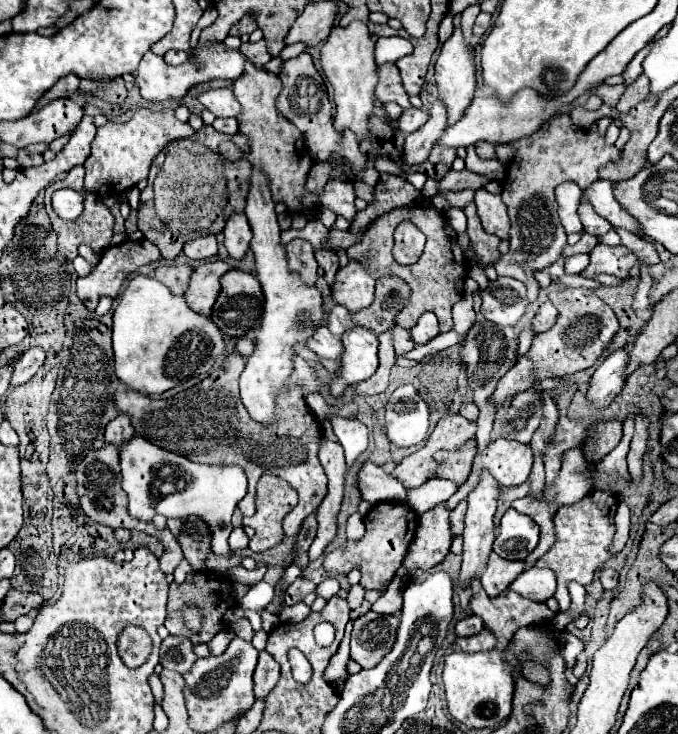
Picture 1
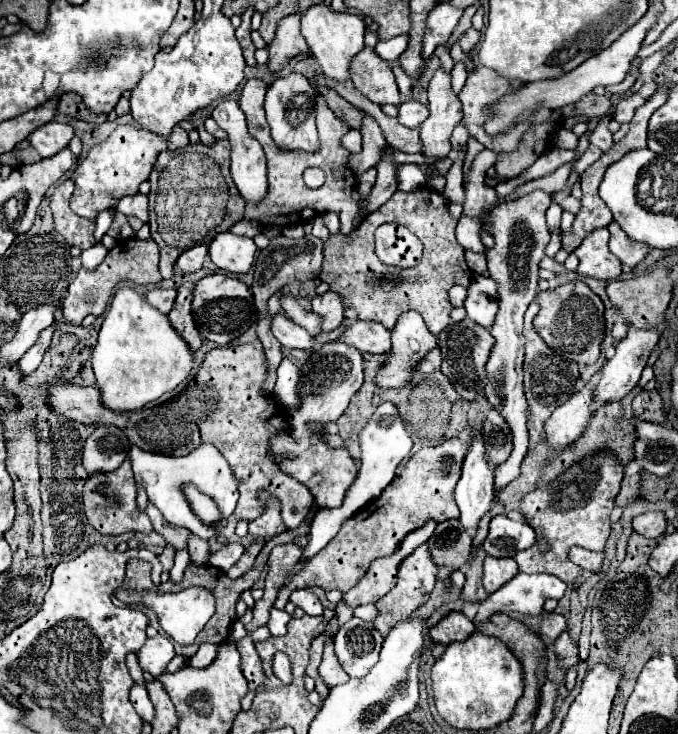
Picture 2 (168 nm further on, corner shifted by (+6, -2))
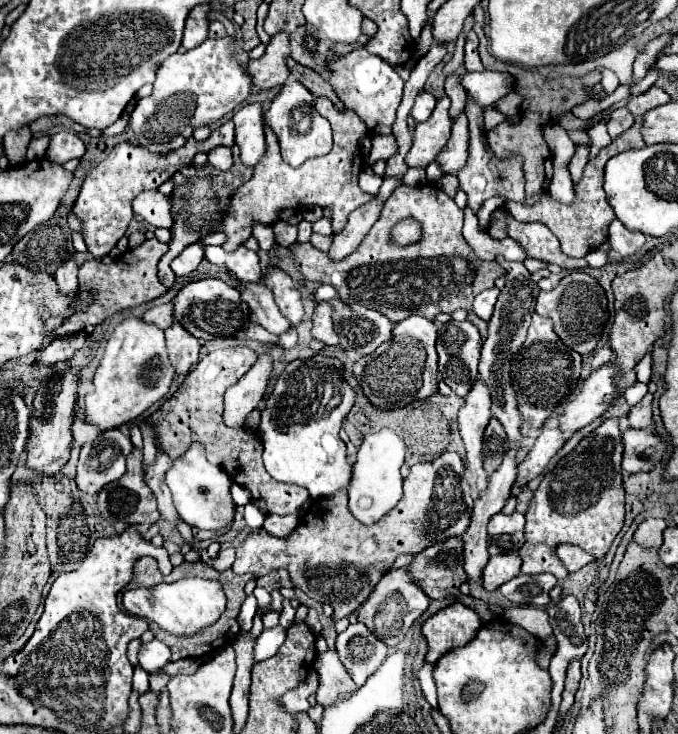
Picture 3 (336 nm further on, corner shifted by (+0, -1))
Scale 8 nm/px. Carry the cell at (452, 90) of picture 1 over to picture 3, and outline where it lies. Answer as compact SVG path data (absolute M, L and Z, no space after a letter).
M444 97L438 101L432 117L424 123L418 123L414 129L414 143L406 155L408 167L428 167L438 153L446 147L450 139L450 99Z

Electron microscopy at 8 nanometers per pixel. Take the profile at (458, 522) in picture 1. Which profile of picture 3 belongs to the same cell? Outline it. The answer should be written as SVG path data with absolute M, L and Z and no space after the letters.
M448 537L444 543L434 543L420 551L412 565L410 573L414 581L426 591L432 599L456 597L462 599L460 585L468 579L464 571L464 543L460 537Z

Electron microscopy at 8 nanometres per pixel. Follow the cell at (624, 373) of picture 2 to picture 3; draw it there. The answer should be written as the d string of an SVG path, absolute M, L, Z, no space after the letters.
M612 361L604 367L592 371L592 375L584 381L584 387L576 395L572 403L564 409L560 417L560 427L566 435L586 427L600 415L604 415L624 393L626 387L636 383L636 371L616 371Z

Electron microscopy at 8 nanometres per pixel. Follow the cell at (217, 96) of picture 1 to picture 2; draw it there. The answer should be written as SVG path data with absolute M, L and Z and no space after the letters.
M224 98L216 104L216 108L212 110L212 118L214 122L228 132L228 140L232 144L232 150L230 150L230 172L232 172L232 180L234 184L238 186L240 194L244 196L246 202L258 202L266 196L266 190L268 190L268 180L266 180L266 156L262 152L262 146L256 138L250 136L248 132L248 124L246 124L246 118L244 118L244 112L242 108L238 106L236 100L230 100L230 98Z

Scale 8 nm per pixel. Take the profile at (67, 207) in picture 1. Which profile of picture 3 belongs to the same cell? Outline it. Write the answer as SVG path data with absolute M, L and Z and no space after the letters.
M224 121L224 125L214 131L212 137L208 137L204 143L196 141L194 137L188 139L188 143L176 151L170 151L170 155L156 155L152 151L148 151L142 145L132 145L128 141L118 143L110 155L98 163L96 167L90 169L90 173L86 175L78 199L74 203L74 213L78 215L78 219L84 225L84 243L88 247L88 251L100 259L104 255L108 255L112 251L112 247L116 245L116 241L126 233L128 223L132 221L132 199L136 195L140 195L146 189L158 189L164 181L168 181L180 167L190 165L192 157L198 151L210 151L212 147L218 145L234 145L234 123L232 121Z

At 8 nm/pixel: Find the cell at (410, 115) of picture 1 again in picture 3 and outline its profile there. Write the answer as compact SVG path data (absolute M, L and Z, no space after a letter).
M420 93L418 99L416 99L416 103L414 103L414 107L412 107L412 117L416 119L416 123L426 121L426 119L432 115L434 107L436 107L434 95L430 95L430 93Z

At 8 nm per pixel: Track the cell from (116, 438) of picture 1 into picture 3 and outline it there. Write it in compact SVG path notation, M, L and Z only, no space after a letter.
M120 429L100 433L80 451L76 483L82 491L96 495L104 485L120 479L126 471L126 457L134 449Z

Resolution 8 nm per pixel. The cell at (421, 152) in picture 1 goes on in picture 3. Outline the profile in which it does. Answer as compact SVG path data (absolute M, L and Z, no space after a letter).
M374 197L372 201L364 203L356 211L352 211L350 219L348 219L348 225L344 227L344 231L332 237L334 241L332 241L332 247L328 251L330 257L332 259L344 259L352 251L356 251L356 247L362 243L362 239L366 237L366 233L378 221L378 215L380 215L382 207L384 207L384 203L378 197Z

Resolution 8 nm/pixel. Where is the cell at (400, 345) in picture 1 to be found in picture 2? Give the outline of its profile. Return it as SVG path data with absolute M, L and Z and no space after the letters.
M354 320L340 336L340 342L350 344L360 352L384 354L390 350L390 330L386 330L382 324L376 322Z

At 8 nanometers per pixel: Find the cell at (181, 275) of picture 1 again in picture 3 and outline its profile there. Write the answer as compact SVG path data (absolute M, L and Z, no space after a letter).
M172 301L148 309L148 311L144 313L144 321L152 321L152 323L156 323L156 325L162 327L162 329L170 327L172 321L174 321L174 315L172 315Z

